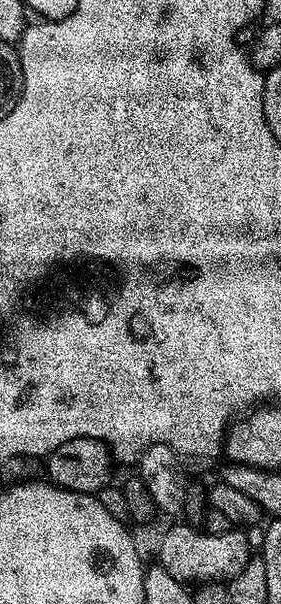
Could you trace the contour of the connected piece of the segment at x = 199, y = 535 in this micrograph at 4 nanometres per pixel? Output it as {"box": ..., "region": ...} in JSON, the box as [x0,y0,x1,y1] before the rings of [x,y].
{"box":[157,524,253,586],"region":[[[185,524],[171,527],[161,538],[157,552],[157,562],[175,581],[189,586],[191,582],[229,583],[243,572],[253,555],[248,536],[242,529],[234,528],[226,534],[211,535],[200,532]]]}

